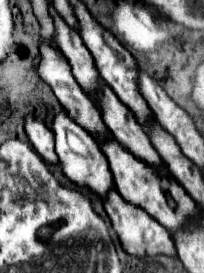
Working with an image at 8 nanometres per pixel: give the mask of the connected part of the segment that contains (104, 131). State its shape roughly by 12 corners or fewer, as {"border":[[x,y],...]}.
{"border":[[40,40],[38,76],[94,138],[108,136],[64,54]]}

